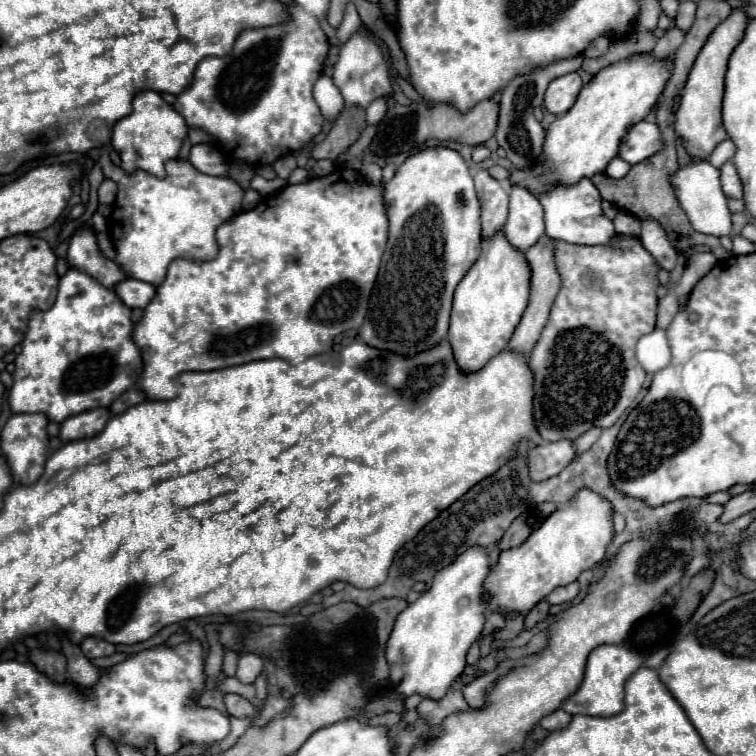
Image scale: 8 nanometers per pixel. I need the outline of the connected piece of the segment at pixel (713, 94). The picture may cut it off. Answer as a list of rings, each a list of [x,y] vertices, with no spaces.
[[[742,6],[742,8],[732,10],[732,14],[714,28],[710,38],[702,46],[702,50],[690,70],[688,82],[682,90],[680,106],[676,110],[676,132],[682,136],[688,152],[696,158],[706,158],[716,148],[716,144],[720,144],[722,140],[728,138],[728,134],[722,126],[722,96],[724,96],[726,62],[728,62],[734,46],[738,46],[738,42],[742,40],[748,20],[750,18]]]

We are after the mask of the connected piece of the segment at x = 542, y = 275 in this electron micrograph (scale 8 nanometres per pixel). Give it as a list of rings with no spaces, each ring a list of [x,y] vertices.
[[[542,236],[534,246],[530,246],[530,250],[526,250],[526,258],[530,262],[530,268],[532,268],[532,280],[530,280],[530,304],[518,324],[518,328],[514,330],[512,338],[510,338],[510,350],[516,350],[516,352],[524,352],[524,354],[530,354],[534,344],[538,342],[540,338],[540,332],[542,328],[546,326],[548,322],[548,316],[550,316],[550,308],[552,308],[552,302],[562,286],[562,280],[560,280],[560,274],[554,266],[554,242],[550,236]]]

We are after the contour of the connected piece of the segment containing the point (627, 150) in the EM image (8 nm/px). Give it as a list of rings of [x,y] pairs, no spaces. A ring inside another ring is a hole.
[[[638,122],[626,134],[626,144],[620,148],[620,156],[628,164],[638,164],[662,150],[662,132],[652,122]]]

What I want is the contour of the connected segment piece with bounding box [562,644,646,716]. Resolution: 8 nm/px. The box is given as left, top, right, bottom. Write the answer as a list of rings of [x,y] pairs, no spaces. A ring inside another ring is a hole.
[[[602,644],[594,648],[586,662],[584,680],[576,694],[572,694],[568,700],[564,700],[562,710],[568,714],[590,714],[590,716],[614,716],[624,710],[624,684],[626,680],[642,666],[646,660],[646,654],[636,652],[628,646],[616,646],[616,644]]]

